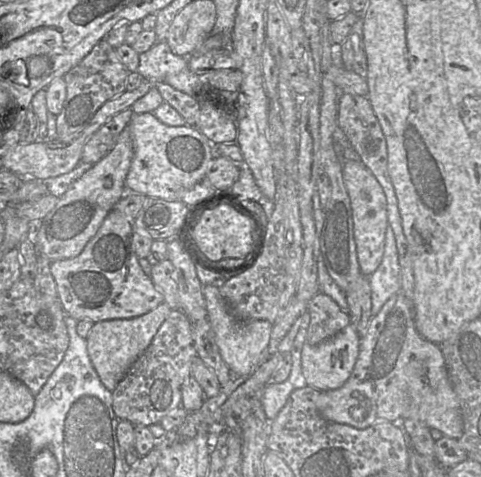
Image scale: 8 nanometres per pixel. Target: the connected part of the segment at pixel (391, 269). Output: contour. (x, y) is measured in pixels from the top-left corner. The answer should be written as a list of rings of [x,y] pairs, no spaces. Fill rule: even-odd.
[[[389,228],[386,232],[382,261],[368,279],[371,286],[371,314],[375,316],[392,295],[402,291],[399,254],[395,236]]]

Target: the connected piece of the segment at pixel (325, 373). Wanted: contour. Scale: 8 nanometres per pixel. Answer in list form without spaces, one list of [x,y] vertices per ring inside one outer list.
[[[349,325],[323,342],[317,344],[306,342],[301,351],[301,368],[307,385],[319,391],[334,390],[344,386],[359,356],[361,338],[355,327]]]

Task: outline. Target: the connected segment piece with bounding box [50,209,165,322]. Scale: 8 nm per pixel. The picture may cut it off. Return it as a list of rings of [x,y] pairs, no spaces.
[[[112,209],[78,256],[50,263],[58,299],[67,315],[77,321],[91,322],[127,319],[144,315],[165,303],[164,295],[143,271],[132,250],[132,232],[132,224],[125,215]]]

